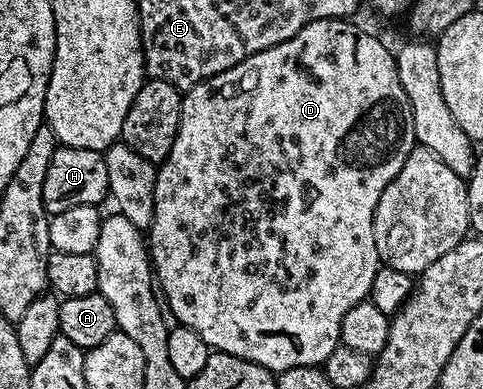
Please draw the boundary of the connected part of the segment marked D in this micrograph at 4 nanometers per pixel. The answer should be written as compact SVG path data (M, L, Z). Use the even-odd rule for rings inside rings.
M340 18L316 20L312 24L300 28L300 32L296 32L296 36L292 36L264 52L256 52L244 59L240 64L236 64L216 76L206 78L203 82L197 82L193 88L185 91L182 99L182 115L176 132L176 140L172 144L172 152L168 152L166 159L157 167L154 215L148 231L148 249L152 270L156 275L156 282L160 287L160 294L165 305L168 310L168 305L170 305L171 312L178 317L177 321L183 326L192 328L192 332L196 332L210 345L211 351L219 350L220 352L228 352L232 356L240 356L244 360L252 360L272 372L287 370L288 368L300 368L301 366L321 366L322 363L328 360L332 348L340 345L340 324L344 320L344 312L348 312L348 308L356 308L356 304L367 301L372 288L372 280L376 280L376 272L380 265L378 249L376 248L376 236L374 235L376 204L380 204L380 196L384 192L384 188L388 188L388 184L394 179L396 172L400 172L400 168L404 168L404 160L408 160L410 153L416 149L412 108L408 96L404 96L404 87L401 86L400 76L396 72L395 55L380 39L373 38L372 35L365 34L362 30L357 30L352 23L353 21Z

